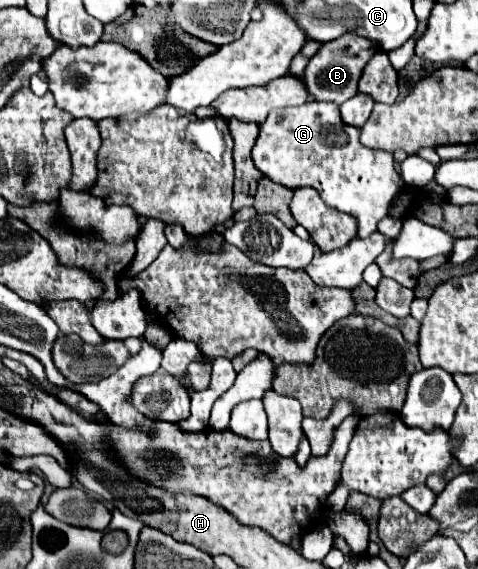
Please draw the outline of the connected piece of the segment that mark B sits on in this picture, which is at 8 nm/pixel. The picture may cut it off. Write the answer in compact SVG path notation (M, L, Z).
M344 33L338 39L332 39L320 47L320 51L308 61L304 71L304 83L308 93L316 101L332 101L336 105L342 105L346 99L354 97L358 93L358 79L362 75L364 65L380 51L380 45L376 41L360 37L356 33Z

